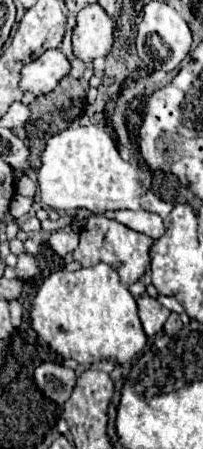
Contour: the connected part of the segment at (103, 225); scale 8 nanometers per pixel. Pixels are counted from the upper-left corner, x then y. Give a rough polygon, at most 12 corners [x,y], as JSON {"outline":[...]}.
{"outline":[[90,215],[74,259],[100,261],[128,287],[150,263],[150,237]]}

